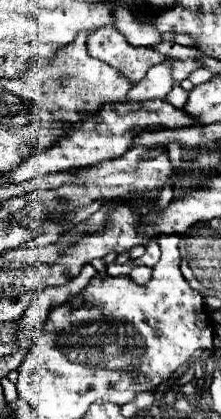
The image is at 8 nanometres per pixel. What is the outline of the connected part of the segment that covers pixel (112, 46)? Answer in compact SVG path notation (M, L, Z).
M99 28L99 32L93 32L87 40L87 50L93 58L125 72L133 82L139 82L145 76L147 66L163 62L163 56L157 50L131 46L117 28Z

